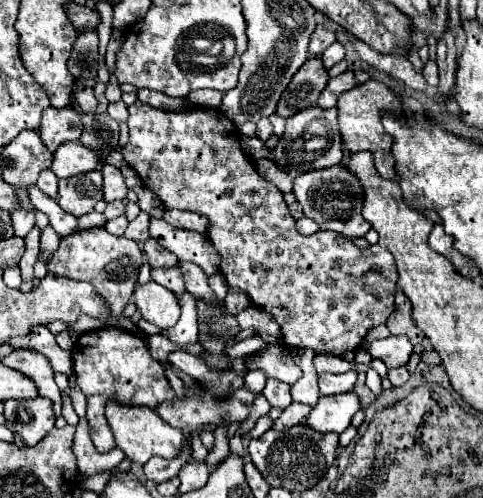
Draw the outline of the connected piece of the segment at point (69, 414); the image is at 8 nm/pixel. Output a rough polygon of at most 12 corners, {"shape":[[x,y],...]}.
{"shape":[[63,392],[63,418],[77,426],[79,416],[73,410],[71,396]]}

